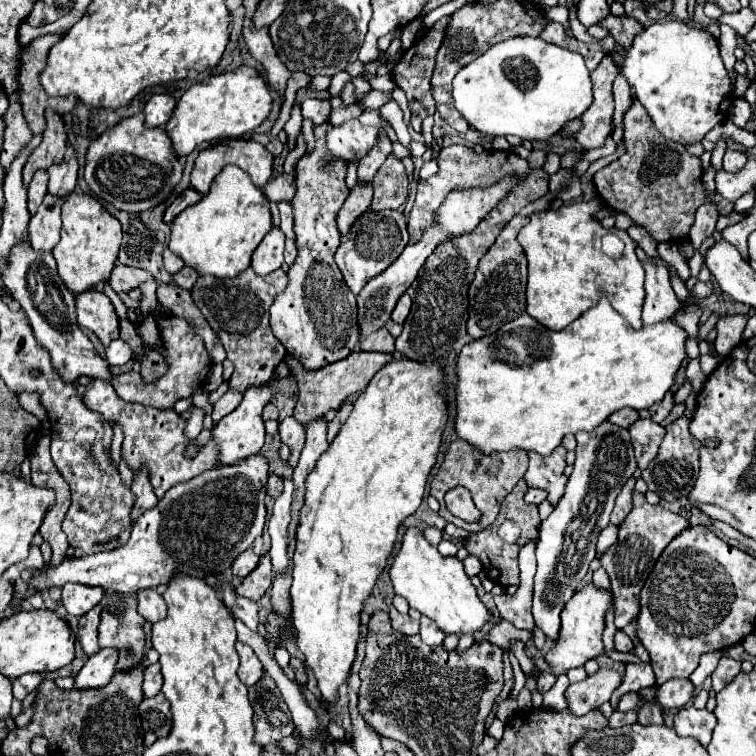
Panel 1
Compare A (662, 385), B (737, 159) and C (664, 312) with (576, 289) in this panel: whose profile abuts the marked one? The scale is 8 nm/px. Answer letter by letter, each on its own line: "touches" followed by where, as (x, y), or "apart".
A: touches (591, 308)
B: apart
C: touches (644, 293)

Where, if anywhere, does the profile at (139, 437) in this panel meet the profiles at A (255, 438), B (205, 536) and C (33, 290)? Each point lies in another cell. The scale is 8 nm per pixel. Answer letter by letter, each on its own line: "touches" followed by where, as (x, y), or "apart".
A: touches (216, 450)
B: touches (186, 480)
C: touches (101, 378)

